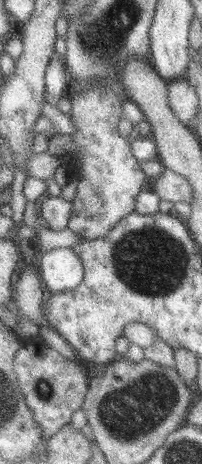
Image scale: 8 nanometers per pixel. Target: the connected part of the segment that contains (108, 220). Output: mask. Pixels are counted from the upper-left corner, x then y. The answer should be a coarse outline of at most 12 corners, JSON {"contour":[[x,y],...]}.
{"contour":[[119,90],[72,100],[80,178],[68,230],[105,238],[136,212],[148,174],[120,133]]}

